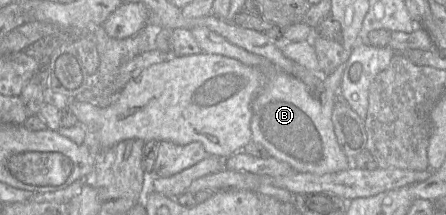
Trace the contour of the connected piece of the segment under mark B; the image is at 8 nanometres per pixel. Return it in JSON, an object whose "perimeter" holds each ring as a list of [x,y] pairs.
{"perimeter":[[[205,27],[191,30],[202,53],[218,54],[236,59],[244,65],[262,70],[265,84],[252,103],[252,140],[261,144],[270,156],[288,163],[298,173],[317,175],[347,170],[352,161],[339,146],[332,123],[332,110],[339,101],[340,86],[345,65],[340,65],[331,74],[323,76],[324,91],[314,97],[307,86],[297,78],[283,72],[270,71],[271,64],[260,55],[240,48],[219,34]]]}

